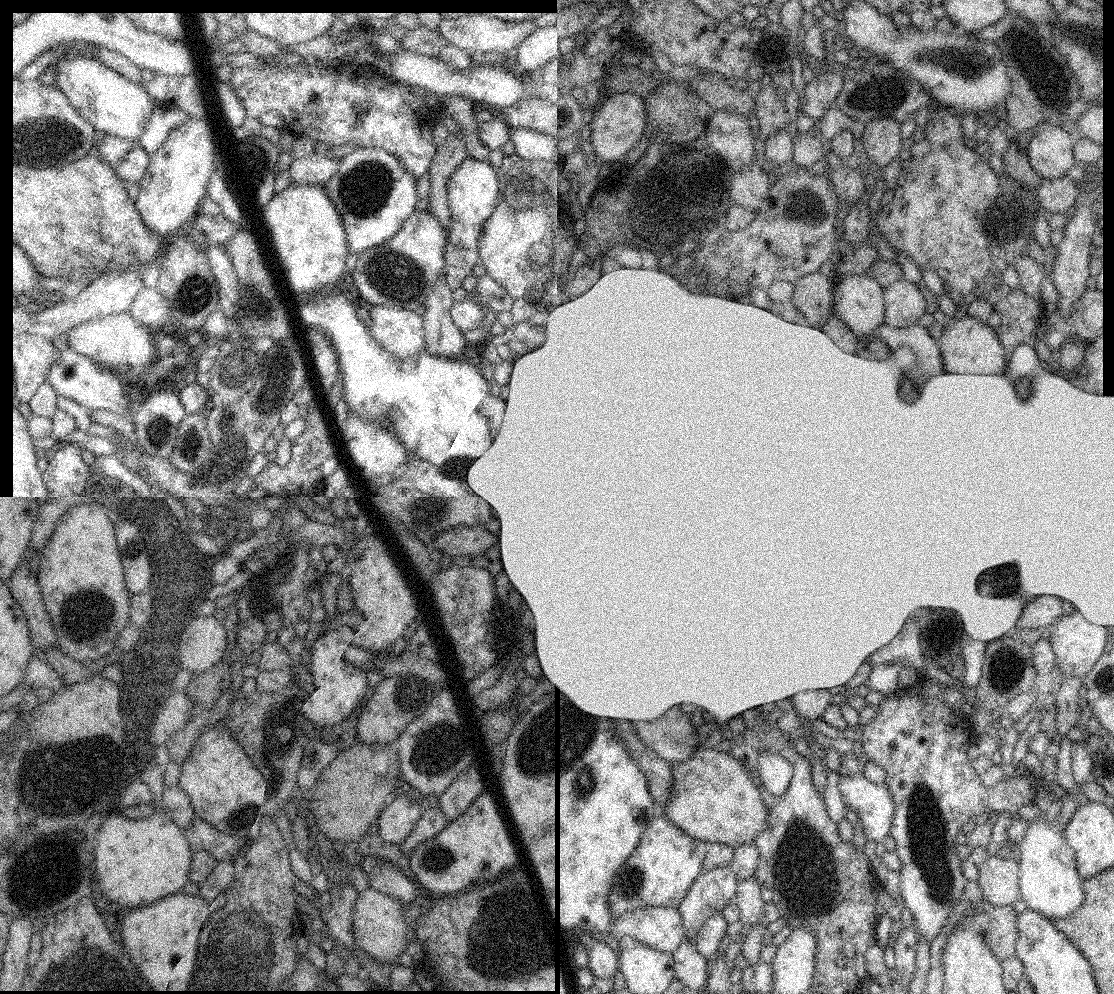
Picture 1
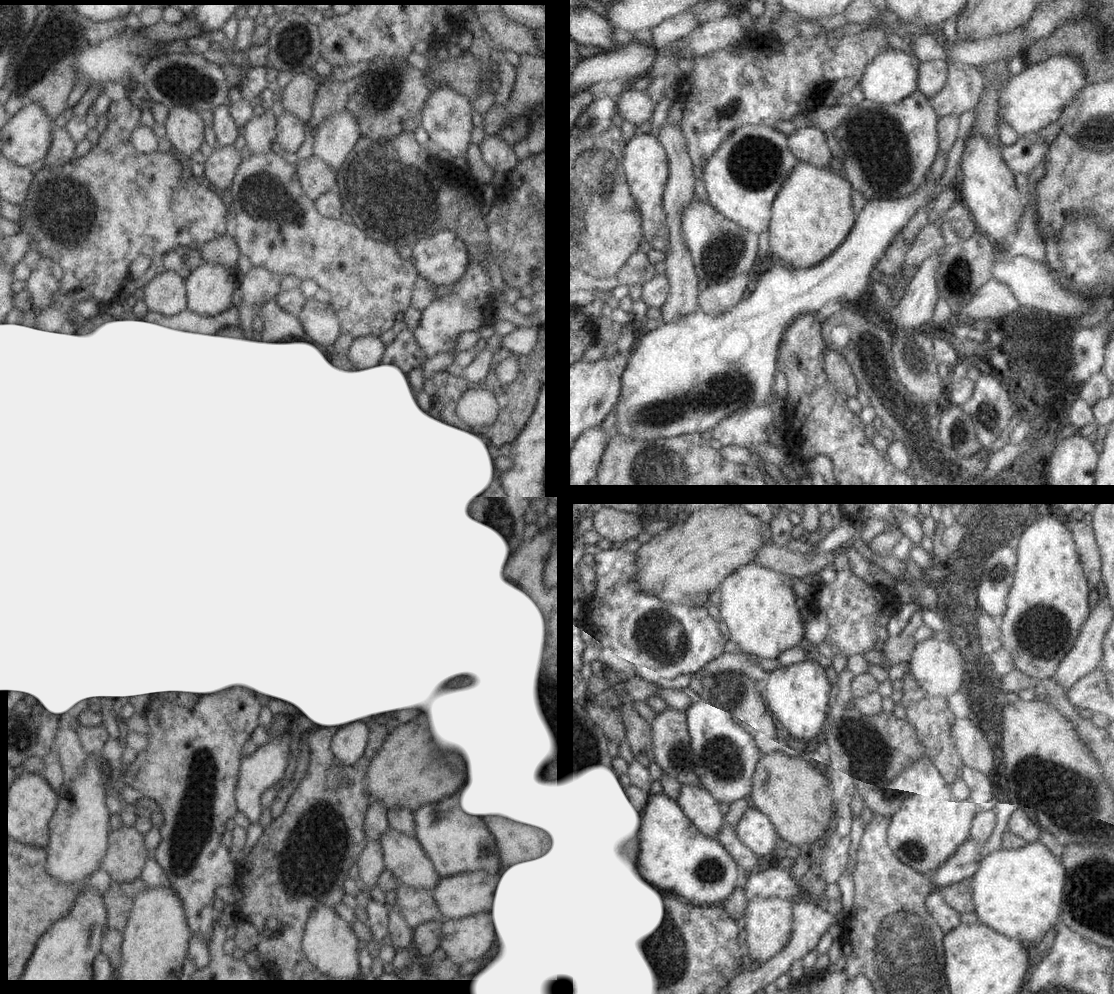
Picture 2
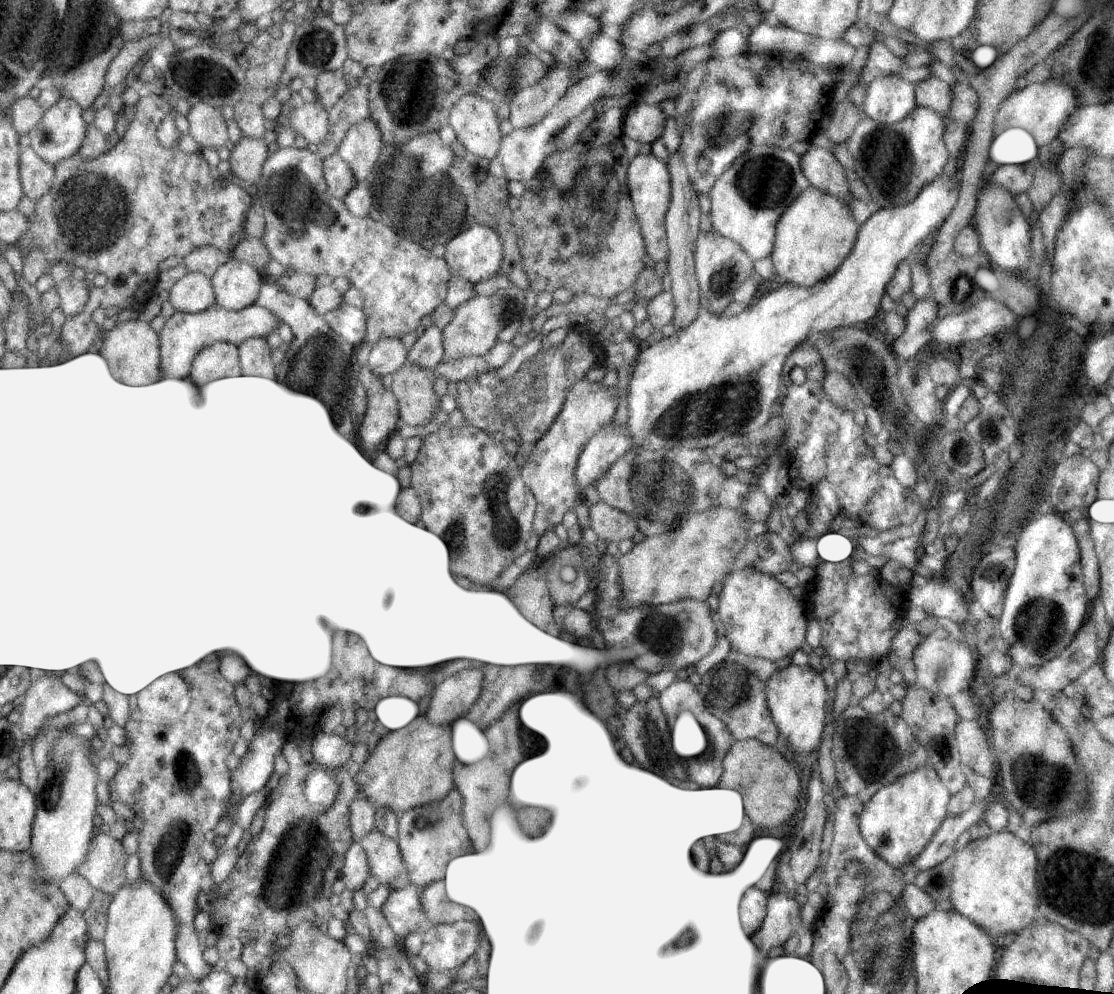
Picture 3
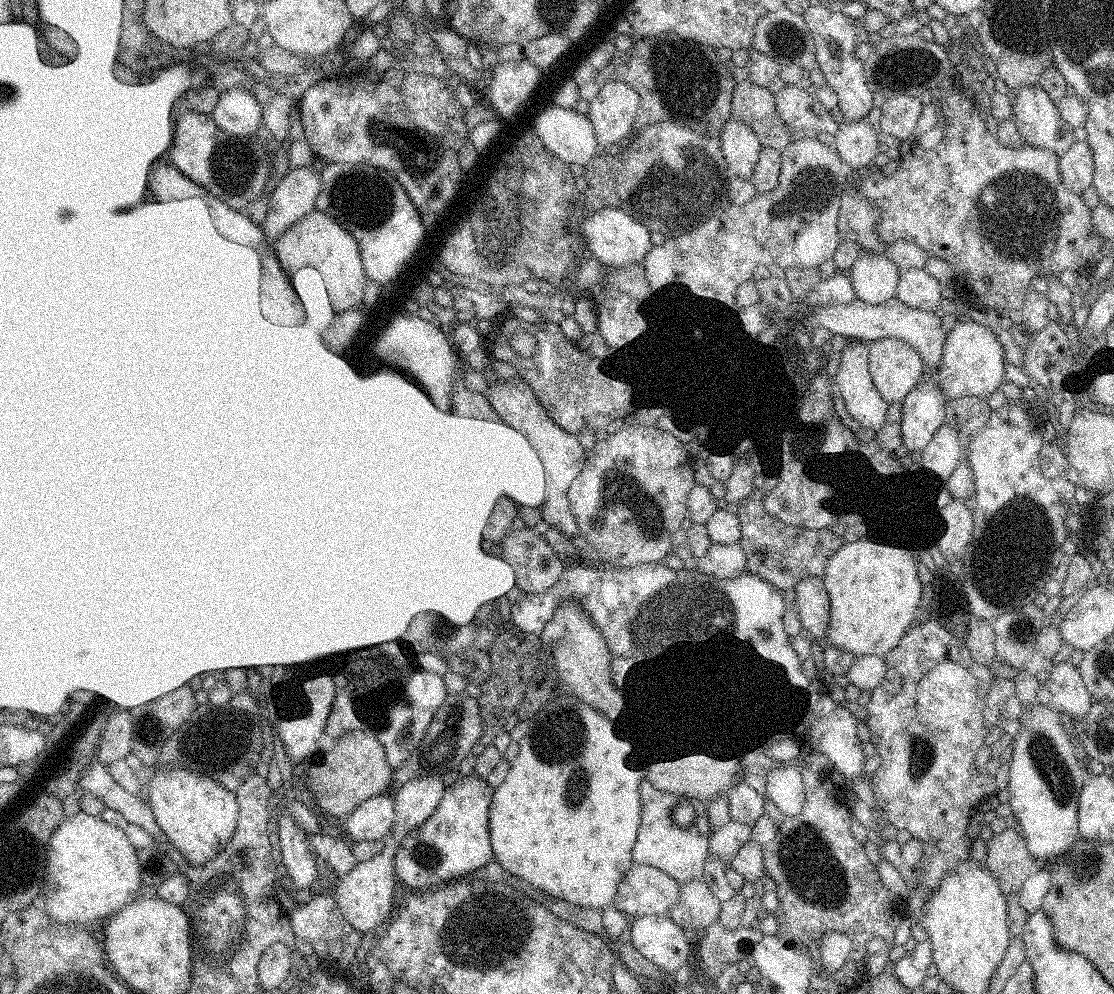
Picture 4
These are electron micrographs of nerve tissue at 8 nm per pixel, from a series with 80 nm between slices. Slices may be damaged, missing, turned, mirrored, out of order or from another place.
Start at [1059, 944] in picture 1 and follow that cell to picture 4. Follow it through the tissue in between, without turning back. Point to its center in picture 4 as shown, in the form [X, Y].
[1065, 983]

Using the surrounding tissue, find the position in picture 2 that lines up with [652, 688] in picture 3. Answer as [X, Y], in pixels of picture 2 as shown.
[680, 699]

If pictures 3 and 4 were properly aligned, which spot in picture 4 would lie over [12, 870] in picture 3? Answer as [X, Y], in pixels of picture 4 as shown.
[1100, 869]

